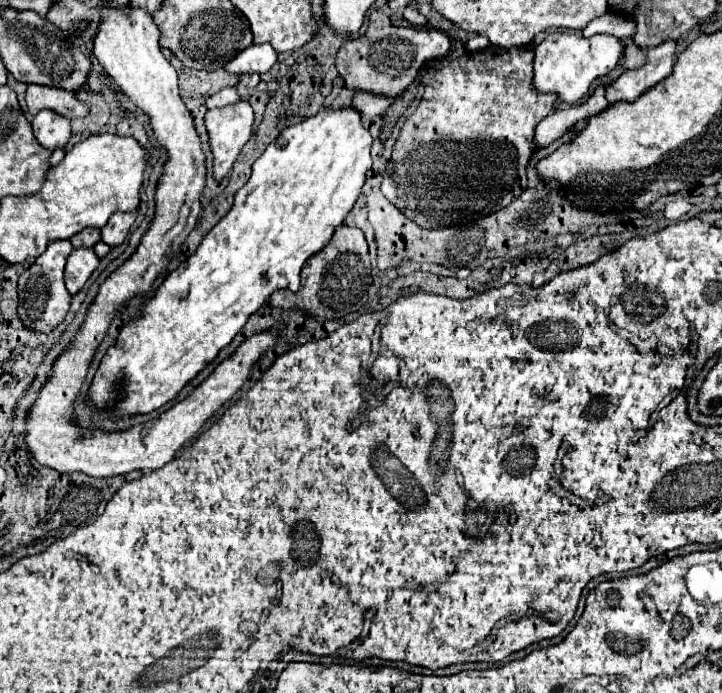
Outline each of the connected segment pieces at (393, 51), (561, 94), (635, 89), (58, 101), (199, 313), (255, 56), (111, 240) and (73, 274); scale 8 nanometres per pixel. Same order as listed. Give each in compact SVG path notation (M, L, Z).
M373 11L369 27L359 39L349 39L337 53L337 71L345 81L345 87L357 91L371 91L379 95L401 95L419 75L421 67L433 59L441 59L451 47L449 37L437 29L395 27L381 11Z
M553 31L535 47L535 73L533 73L533 89L539 93L553 93L563 103L581 101L591 83L609 73L623 53L623 43L611 35L593 35L583 37L581 33Z
M663 43L655 49L647 49L647 61L639 69L623 71L617 81L607 87L609 103L633 101L649 87L657 85L671 75L675 65L675 43Z
M29 85L27 87L27 107L35 115L41 109L51 109L67 119L85 117L89 113L89 107L79 101L75 91L65 91L57 87L45 87L45 85Z
M327 107L317 115L283 129L253 165L253 173L235 193L229 213L203 237L197 251L165 277L155 295L145 303L143 317L121 329L115 347L107 351L107 357L95 373L89 399L97 407L103 407L113 401L113 391L119 389L121 403L115 411L117 417L159 409L233 341L247 317L263 307L275 289L285 287L297 291L305 259L329 243L335 227L345 221L361 195L365 175L373 165L371 145L373 137L363 127L361 113L355 107Z
M265 43L265 45L253 45L249 49L243 49L233 61L229 61L223 69L229 71L229 73L235 73L235 75L241 75L241 73L267 73L277 61L277 51Z
M127 211L127 213L115 213L111 215L111 219L107 221L107 225L101 229L101 237L109 247L121 245L131 229L135 221L135 211Z
M79 247L71 251L65 265L65 285L71 295L75 295L85 285L85 281L91 277L97 265L99 265L99 257L95 255L93 249Z

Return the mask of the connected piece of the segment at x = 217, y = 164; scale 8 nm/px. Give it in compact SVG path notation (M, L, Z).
M237 101L227 107L209 109L205 115L205 127L209 133L209 143L213 151L213 175L223 179L243 145L253 133L253 109L249 101Z

